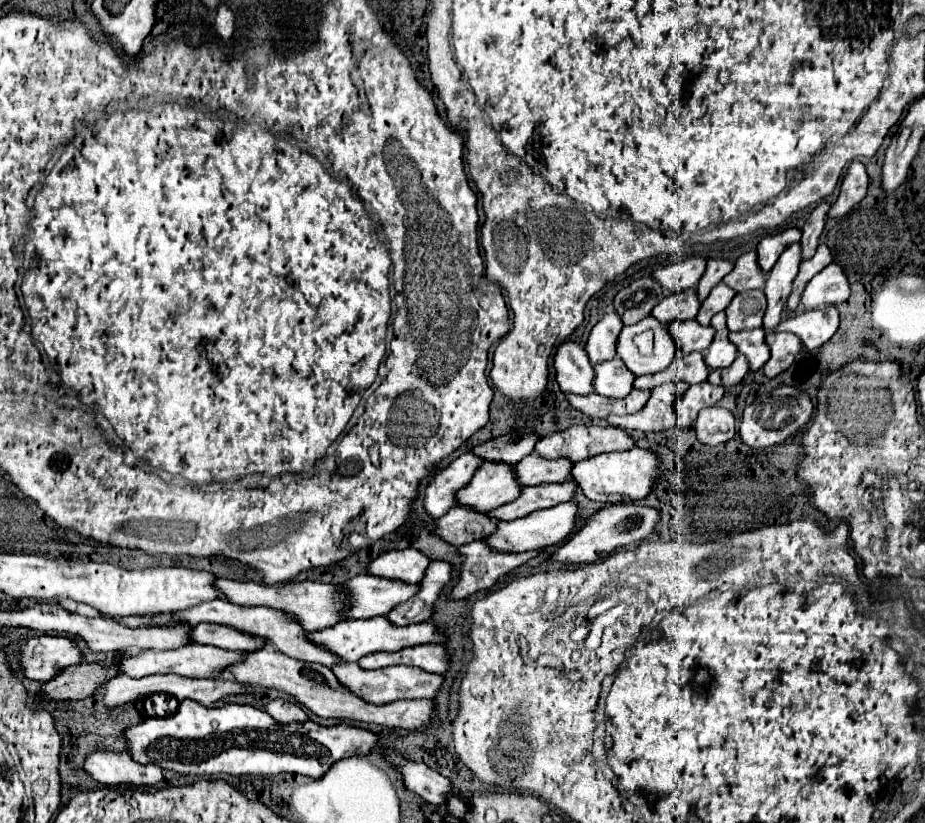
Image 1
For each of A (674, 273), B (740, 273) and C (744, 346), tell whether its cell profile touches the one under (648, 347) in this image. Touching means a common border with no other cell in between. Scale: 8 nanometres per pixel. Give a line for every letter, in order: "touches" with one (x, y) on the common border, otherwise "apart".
A: apart
B: apart
C: apart

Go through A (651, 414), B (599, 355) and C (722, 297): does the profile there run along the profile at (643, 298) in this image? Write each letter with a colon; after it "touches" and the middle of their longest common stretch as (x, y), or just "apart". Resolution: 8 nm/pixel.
A: apart
B: touches (617, 315)
C: apart

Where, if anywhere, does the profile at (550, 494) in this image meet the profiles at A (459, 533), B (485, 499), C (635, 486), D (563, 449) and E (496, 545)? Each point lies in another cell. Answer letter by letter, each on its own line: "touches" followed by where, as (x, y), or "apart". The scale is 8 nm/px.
A: touches (490, 519)
B: touches (505, 502)
C: touches (574, 482)
D: apart
E: touches (534, 512)

